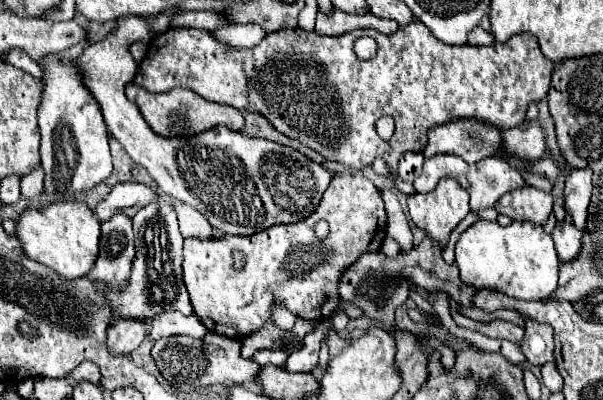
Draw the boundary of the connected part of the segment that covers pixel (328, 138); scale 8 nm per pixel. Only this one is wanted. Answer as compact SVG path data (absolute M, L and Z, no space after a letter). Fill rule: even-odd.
M411 21L411 25L399 27L397 33L391 35L383 35L373 29L355 29L339 37L327 37L301 27L283 29L269 33L251 49L223 47L209 31L203 29L167 29L151 39L147 57L139 63L137 75L131 83L153 93L185 87L199 93L203 99L231 105L241 111L257 111L277 131L301 141L325 159L333 159L351 169L363 169L371 165L375 157L383 157L393 173L397 173L399 157L407 151L423 151L427 145L427 129L433 125L441 125L457 117L477 117L507 131L523 123L527 105L537 103L547 95L551 73L553 63L541 55L537 37L531 33L513 35L503 45L445 45L443 41L437 41L421 21ZM363 35L375 37L377 41L377 55L367 61L359 61L351 55L353 41ZM381 115L391 115L395 119L395 133L389 141L383 141L375 131L375 123Z

